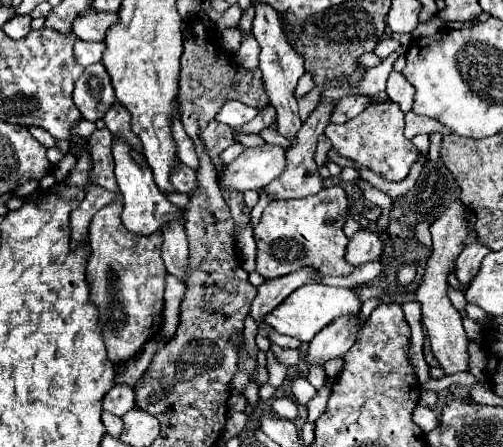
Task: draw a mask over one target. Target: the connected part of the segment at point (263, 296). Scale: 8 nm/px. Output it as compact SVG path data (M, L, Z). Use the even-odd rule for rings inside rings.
M304 267L304 269L296 271L296 273L288 273L284 277L276 277L276 279L264 281L258 287L258 295L256 295L256 299L252 303L252 309L250 309L250 315L258 323L258 333L264 335L264 337L268 337L268 333L272 333L272 329L260 325L262 323L262 317L266 313L270 313L276 305L280 305L298 287L308 285L308 283L320 283L318 281L320 277L322 277L322 273L314 271L314 267Z

